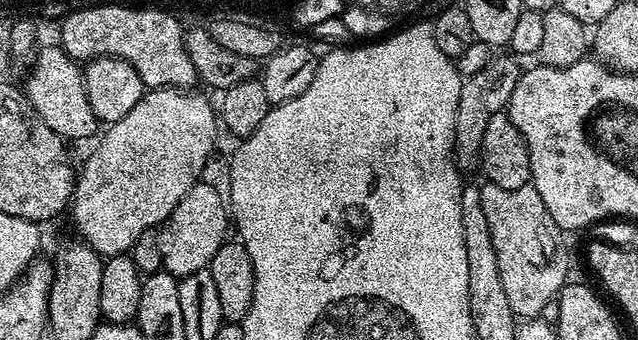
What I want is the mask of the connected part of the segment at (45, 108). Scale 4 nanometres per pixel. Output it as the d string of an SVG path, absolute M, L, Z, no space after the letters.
M54 45L38 47L30 63L31 75L27 78L27 86L25 85L27 99L31 101L31 106L39 113L41 120L45 120L45 124L49 124L49 128L53 128L53 132L60 134L63 139L94 139L100 133L101 123L89 104L83 70L76 59L70 58L63 51L62 45Z

